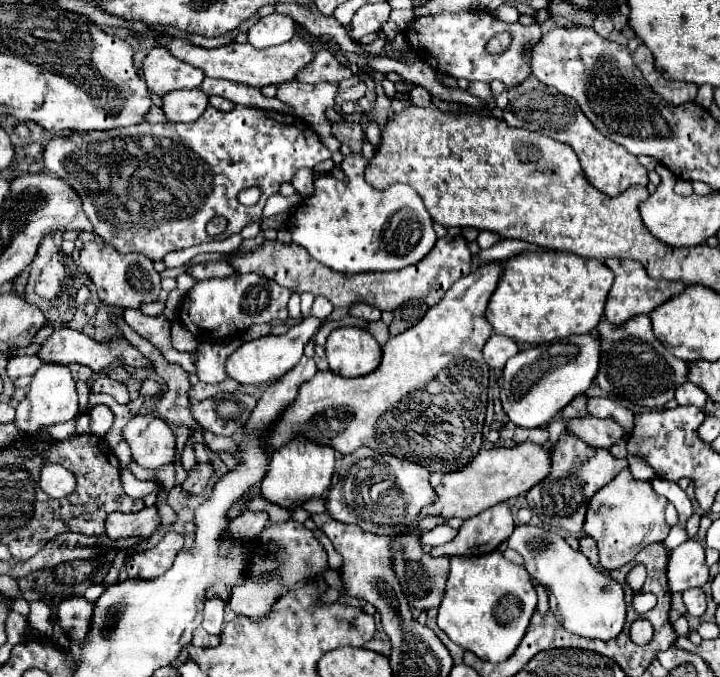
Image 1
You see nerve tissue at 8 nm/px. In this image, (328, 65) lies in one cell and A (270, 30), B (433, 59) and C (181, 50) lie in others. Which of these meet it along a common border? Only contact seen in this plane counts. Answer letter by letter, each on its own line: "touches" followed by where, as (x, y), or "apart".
A: apart
B: apart
C: touches (306, 65)

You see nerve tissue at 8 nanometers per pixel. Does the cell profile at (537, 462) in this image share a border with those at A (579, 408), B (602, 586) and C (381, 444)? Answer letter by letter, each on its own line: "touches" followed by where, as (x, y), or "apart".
A: apart
B: apart
C: touches (466, 462)

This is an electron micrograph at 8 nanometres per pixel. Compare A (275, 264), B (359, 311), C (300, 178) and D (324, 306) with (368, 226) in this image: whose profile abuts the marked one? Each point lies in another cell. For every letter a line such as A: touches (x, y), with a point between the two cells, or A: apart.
A: touches (365, 271)
B: apart
C: touches (313, 188)
D: apart

